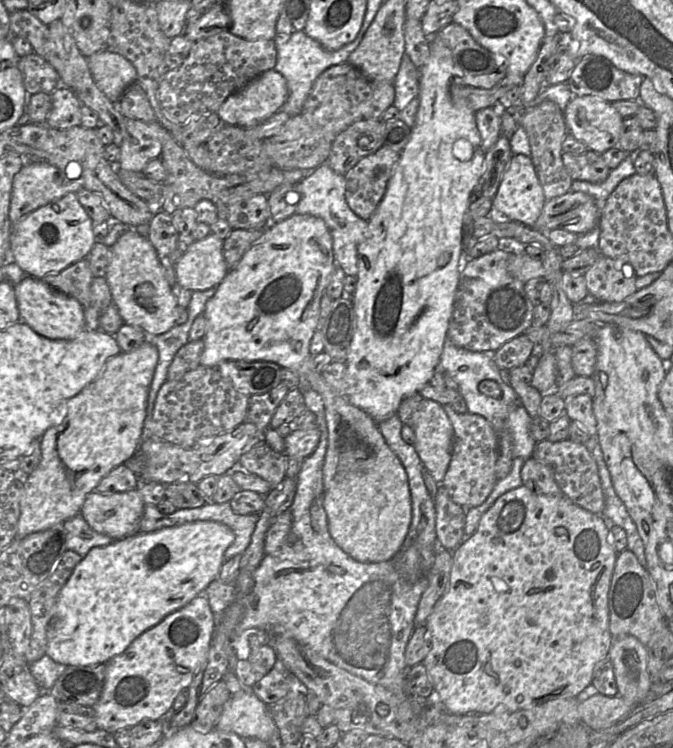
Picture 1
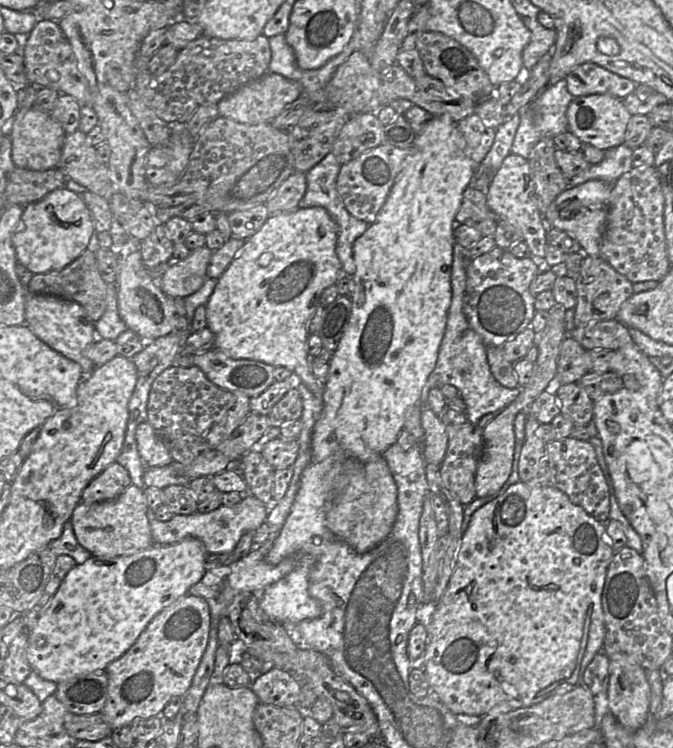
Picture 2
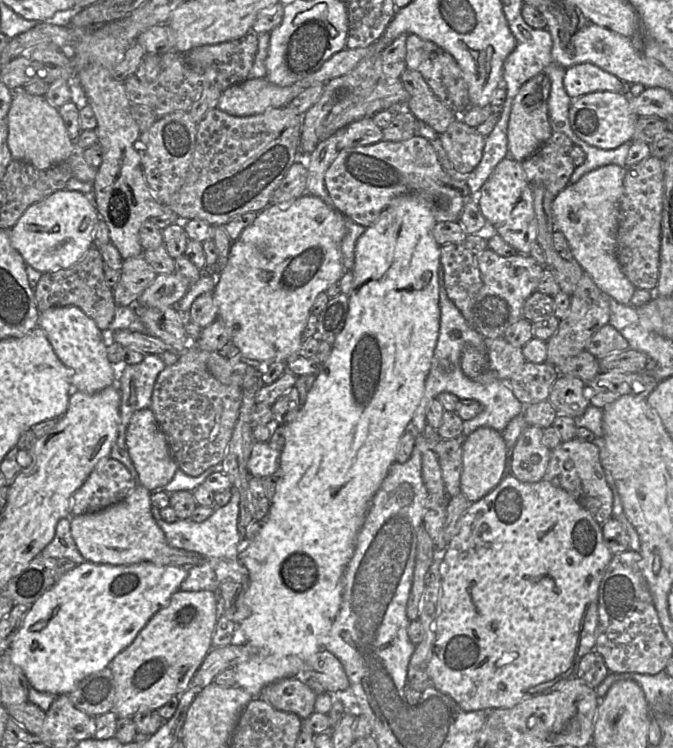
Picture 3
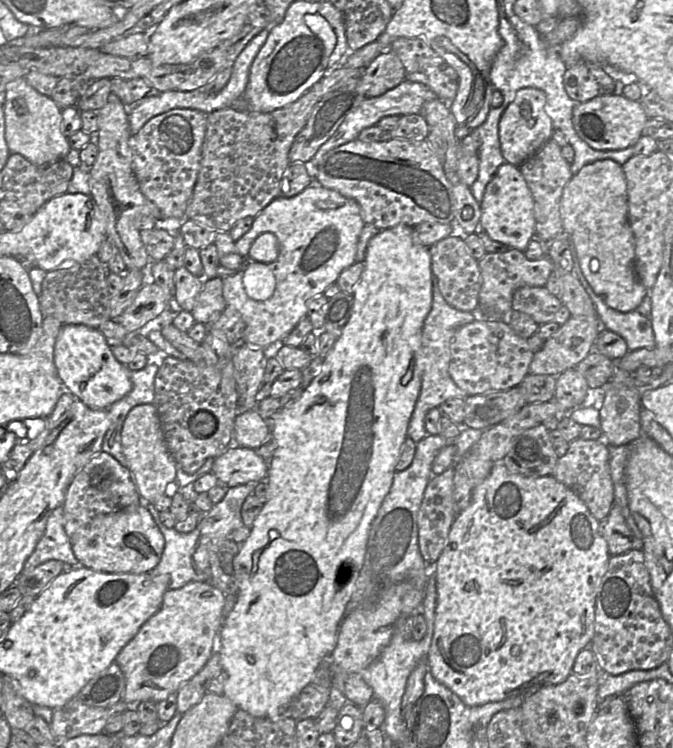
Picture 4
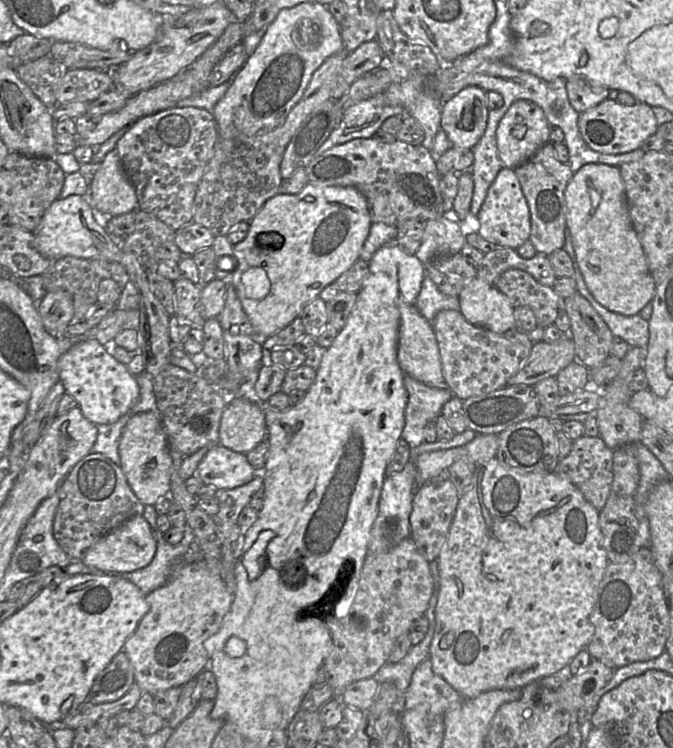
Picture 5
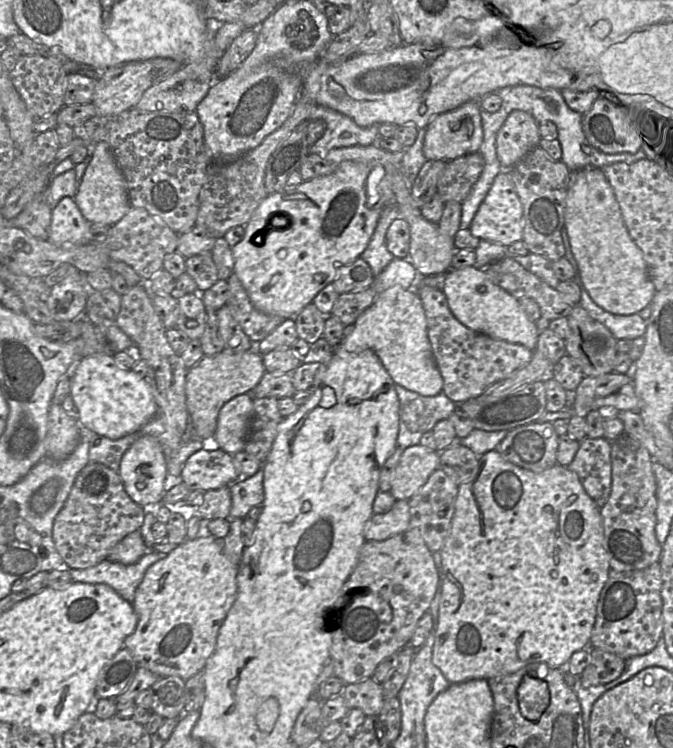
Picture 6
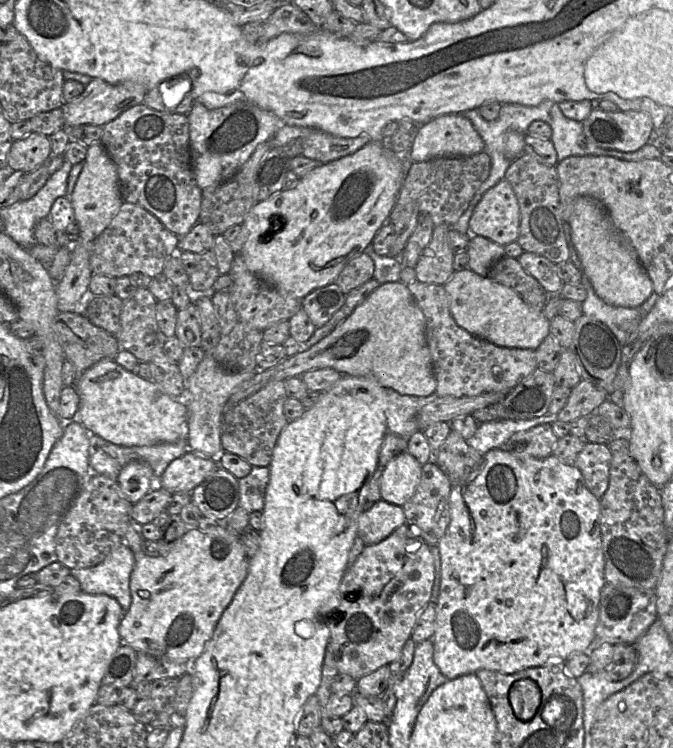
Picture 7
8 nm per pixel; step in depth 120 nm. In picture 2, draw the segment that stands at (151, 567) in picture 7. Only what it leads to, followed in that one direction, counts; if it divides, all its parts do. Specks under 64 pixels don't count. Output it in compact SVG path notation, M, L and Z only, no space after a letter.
M189 594L178 598L153 617L130 649L106 668L108 696L101 714L112 729L130 726L136 719L156 715L163 718L162 711L170 700L186 694L207 648L210 625L210 608L206 600Z

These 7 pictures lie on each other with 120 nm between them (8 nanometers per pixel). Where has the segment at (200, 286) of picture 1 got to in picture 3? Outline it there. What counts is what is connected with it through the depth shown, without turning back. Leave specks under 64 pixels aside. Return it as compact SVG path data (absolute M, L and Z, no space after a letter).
M159 274L141 293L136 304L145 307L175 306L190 289L190 282L180 274Z

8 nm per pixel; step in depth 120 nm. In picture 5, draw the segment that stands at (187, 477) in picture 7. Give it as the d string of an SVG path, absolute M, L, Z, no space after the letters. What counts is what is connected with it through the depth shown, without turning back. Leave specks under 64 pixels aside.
M216 445L200 461L193 476L198 477L204 485L228 490L250 482L257 473L260 472L250 465L246 454Z

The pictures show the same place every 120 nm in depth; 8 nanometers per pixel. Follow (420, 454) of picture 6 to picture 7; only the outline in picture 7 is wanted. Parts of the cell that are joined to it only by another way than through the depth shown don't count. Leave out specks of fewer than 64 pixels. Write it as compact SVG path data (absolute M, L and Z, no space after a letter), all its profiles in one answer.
M408 451L393 458L383 469L381 500L403 506L413 496L419 484L422 466Z

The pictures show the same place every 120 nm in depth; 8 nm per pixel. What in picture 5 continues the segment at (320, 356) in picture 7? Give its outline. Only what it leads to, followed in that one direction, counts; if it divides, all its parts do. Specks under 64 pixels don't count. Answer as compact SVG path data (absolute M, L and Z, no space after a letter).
M415 304L401 307L397 344L397 361L404 375L435 388L447 389L442 372L438 342L431 323L418 311Z

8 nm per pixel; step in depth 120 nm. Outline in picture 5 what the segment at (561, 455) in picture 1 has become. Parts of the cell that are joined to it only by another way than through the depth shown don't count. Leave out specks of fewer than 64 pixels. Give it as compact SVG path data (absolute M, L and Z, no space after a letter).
M583 435L574 440L568 456L561 459L556 472L567 475L571 482L580 490L585 499L599 512L604 508L610 495L613 483L613 450L611 450L601 437Z

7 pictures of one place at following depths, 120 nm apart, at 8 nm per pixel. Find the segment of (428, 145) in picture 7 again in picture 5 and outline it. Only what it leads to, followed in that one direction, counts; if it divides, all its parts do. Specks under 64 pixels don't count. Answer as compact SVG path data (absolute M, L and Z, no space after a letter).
M467 86L443 102L440 129L445 131L453 147L472 150L485 132L489 111L487 92L478 86Z

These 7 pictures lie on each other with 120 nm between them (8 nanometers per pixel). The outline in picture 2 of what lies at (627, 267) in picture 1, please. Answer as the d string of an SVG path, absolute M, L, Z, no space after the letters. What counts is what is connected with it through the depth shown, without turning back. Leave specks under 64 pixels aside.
M584 255L576 278L577 303L574 307L574 327L584 328L599 321L614 319L621 305L633 295L633 283L619 274L604 258Z

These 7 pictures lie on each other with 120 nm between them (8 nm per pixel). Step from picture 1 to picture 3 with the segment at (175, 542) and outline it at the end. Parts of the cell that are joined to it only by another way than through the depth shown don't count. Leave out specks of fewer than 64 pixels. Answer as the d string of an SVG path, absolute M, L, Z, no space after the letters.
M90 562L79 564L65 573L30 607L19 632L6 652L9 652L11 661L23 670L30 687L40 692L50 692L55 695L68 693L87 676L109 667L114 657L133 642L137 634L152 616L168 605L172 594L179 590L187 574L188 569L183 567L157 566L149 562L140 562L131 565L110 565Z

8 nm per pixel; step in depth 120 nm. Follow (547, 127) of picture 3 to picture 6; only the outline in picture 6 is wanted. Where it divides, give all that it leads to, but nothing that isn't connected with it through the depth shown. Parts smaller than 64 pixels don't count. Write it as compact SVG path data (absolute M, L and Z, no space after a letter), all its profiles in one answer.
M514 110L509 114L497 135L497 155L504 169L512 168L539 146L539 127L527 112Z

